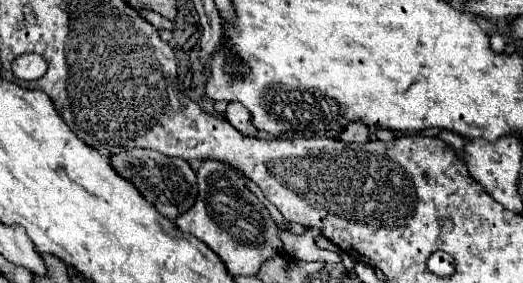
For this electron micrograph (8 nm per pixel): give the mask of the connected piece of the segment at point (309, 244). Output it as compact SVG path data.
M309 228L303 236L293 236L287 232L281 232L285 252L295 260L325 260L325 262L341 262L341 258L335 252L327 252L315 246L315 238L321 234L317 228Z

